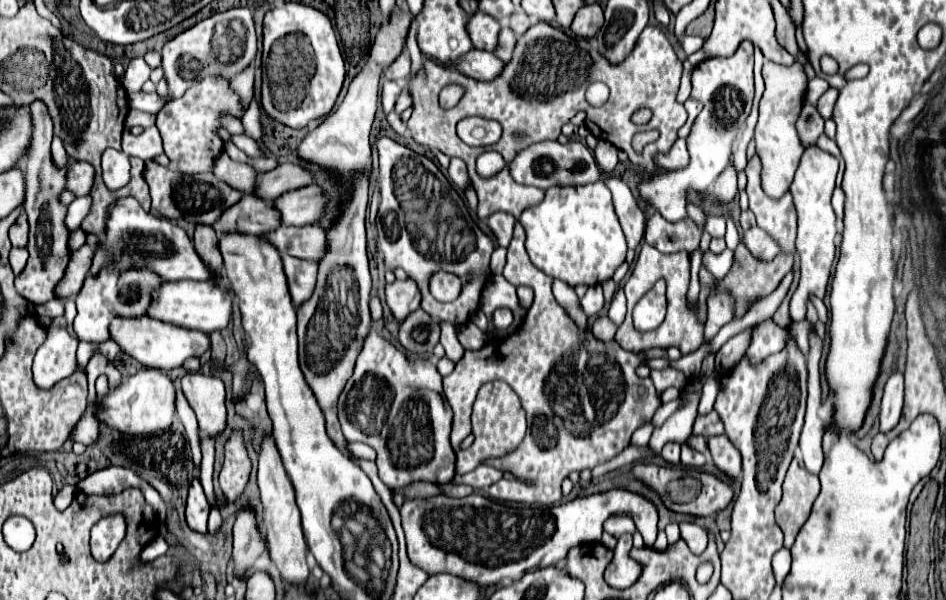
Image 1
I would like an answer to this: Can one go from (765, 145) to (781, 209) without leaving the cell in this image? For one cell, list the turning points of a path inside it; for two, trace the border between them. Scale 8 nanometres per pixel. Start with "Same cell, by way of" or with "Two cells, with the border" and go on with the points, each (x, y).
Two cells, with the border (756, 155), (761, 162), (761, 189), (770, 198), (773, 198), (773, 201), (783, 198), (789, 191)

